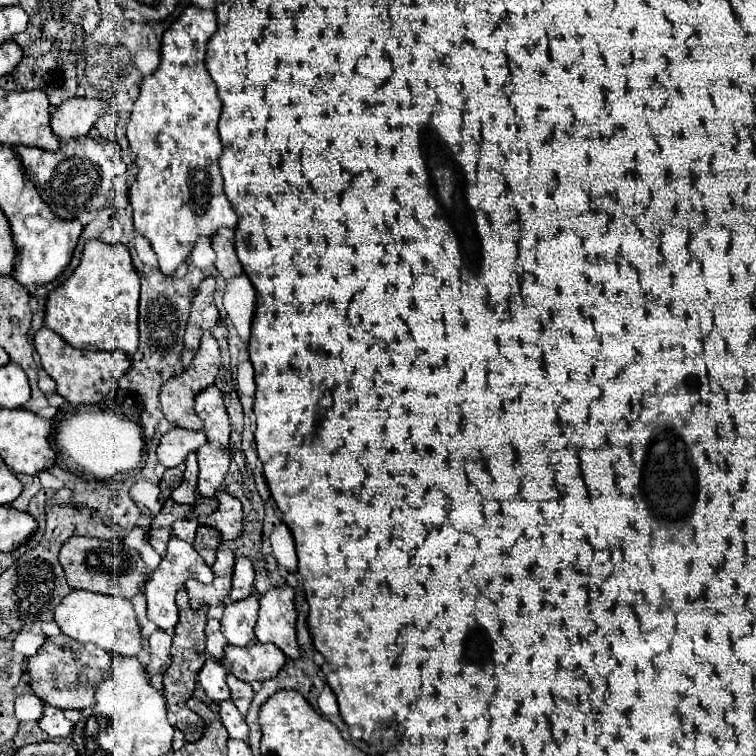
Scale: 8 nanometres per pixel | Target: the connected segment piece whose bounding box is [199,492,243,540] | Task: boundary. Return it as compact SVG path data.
M217 492L215 498L219 502L219 508L209 516L201 516L199 522L217 528L221 540L235 540L241 534L241 520L243 520L241 502L227 492Z

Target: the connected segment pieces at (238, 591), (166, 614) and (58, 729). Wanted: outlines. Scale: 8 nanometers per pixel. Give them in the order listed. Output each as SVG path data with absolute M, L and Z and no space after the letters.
M237 556L235 558L235 568L233 568L233 588L229 598L235 600L243 600L247 598L255 588L253 588L253 578L255 578L255 570L249 558L245 556Z
M171 536L169 544L167 544L167 554L161 560L161 564L157 566L157 570L153 570L149 582L145 584L145 596L147 596L147 618L163 628L163 630L171 630L177 624L177 606L175 606L175 594L177 590L183 586L185 580L195 578L199 582L209 584L213 580L213 572L211 568L205 564L205 560L201 560L201 556L197 556L197 550L193 548L193 544L187 544L175 536Z
M43 706L39 728L51 738L65 738L71 734L73 724L63 716L63 710L57 710L53 706Z

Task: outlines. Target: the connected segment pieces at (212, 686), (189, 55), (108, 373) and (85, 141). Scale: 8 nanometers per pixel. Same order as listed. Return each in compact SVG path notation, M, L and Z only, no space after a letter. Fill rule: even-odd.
M209 656L197 676L201 688L207 692L207 696L213 700L213 702L223 702L229 698L229 688L227 688L227 668L221 660Z
M193 4L183 10L183 14L173 22L173 26L163 34L161 64L153 74L143 78L139 86L139 100L135 102L127 124L127 140L131 150L137 154L139 166L137 178L129 188L135 230L149 240L153 252L157 254L159 268L167 276L175 274L177 266L187 260L197 236L213 236L223 226L237 226L237 216L223 192L223 178L217 164L223 150L217 134L221 100L217 96L217 86L213 84L205 68L207 40L215 30L215 10L199 8Z
M41 328L33 336L33 346L41 358L43 370L55 380L57 394L61 394L69 404L97 404L105 394L117 388L117 380L129 368L129 356L121 350L79 350L69 346L53 330Z
M73 138L61 142L57 152L41 150L35 146L17 146L15 152L25 166L27 176L37 186L41 198L61 218L77 218L81 212L93 212L107 206L113 178L125 172L119 144L103 138Z

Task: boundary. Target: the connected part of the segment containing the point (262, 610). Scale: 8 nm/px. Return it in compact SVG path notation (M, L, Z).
M277 586L267 590L259 600L259 620L255 634L259 642L273 642L285 656L297 658L299 646L295 638L295 592L291 586Z

